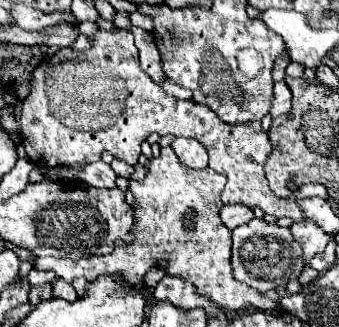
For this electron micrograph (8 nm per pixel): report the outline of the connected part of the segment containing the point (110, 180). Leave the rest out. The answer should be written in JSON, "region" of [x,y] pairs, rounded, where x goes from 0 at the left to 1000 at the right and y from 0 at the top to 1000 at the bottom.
{"region":[[[283,492],[271,505],[254,505],[248,523],[142,517],[136,535],[159,535],[171,547],[224,547],[224,554],[242,554],[242,560],[260,560],[260,566],[295,572],[295,578],[336,578],[342,572],[342,529],[307,492]]]}

